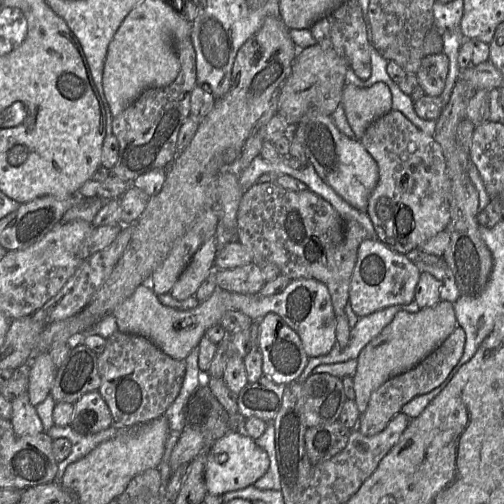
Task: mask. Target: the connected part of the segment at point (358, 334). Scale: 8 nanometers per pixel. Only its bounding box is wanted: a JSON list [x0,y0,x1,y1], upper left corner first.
[294,300,421,383]

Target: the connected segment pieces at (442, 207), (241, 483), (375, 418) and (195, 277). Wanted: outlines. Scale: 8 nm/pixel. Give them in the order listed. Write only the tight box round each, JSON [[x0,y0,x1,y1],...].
[[359,110,451,255],[204,432,269,496],[357,326,465,436],[170,236,217,300]]

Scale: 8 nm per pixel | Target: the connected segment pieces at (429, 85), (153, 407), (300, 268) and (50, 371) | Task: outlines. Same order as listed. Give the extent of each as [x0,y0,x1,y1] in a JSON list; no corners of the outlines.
[[415,53,449,98],[98,331,186,428],[237,175,357,316],[29,352,58,407]]

